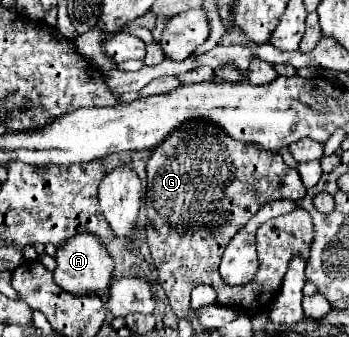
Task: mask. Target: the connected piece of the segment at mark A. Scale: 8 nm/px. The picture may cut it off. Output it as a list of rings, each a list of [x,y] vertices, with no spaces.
[[[79,232],[79,234],[71,236],[69,240],[65,240],[57,248],[55,260],[57,260],[57,268],[53,272],[55,282],[63,290],[77,294],[77,296],[81,296],[81,294],[99,294],[101,296],[113,278],[113,260],[107,254],[101,240],[91,232]]]

